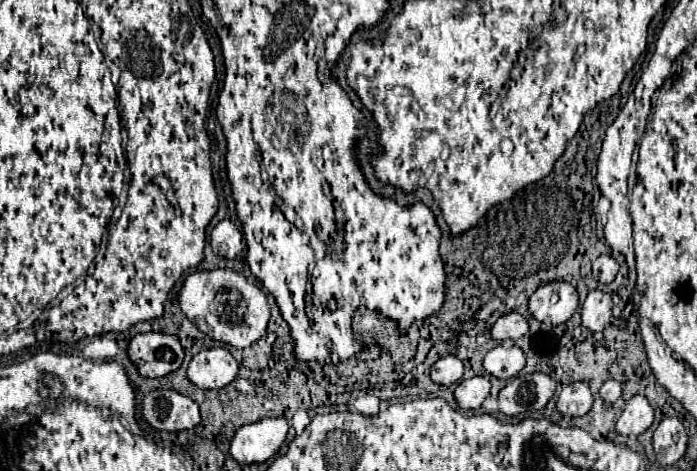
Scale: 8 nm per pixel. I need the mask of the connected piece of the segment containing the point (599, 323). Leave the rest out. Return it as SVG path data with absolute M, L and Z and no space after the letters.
M602 290L588 292L582 304L582 326L590 332L604 330L612 320L612 298Z

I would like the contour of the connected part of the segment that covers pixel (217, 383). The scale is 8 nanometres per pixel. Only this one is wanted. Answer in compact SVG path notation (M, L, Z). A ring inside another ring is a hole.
M210 348L200 350L188 364L188 380L202 388L224 388L228 386L238 374L238 364L234 356L226 348Z

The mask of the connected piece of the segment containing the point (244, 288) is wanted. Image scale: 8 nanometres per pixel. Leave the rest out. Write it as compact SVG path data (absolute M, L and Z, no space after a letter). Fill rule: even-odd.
M218 268L218 270L198 270L198 272L190 274L182 284L182 290L178 294L178 302L180 302L182 312L188 316L190 322L194 322L198 326L200 332L204 332L206 336L210 336L214 340L226 342L234 348L248 348L252 342L262 338L266 334L266 326L268 326L268 320L270 320L270 306L268 306L264 292L256 284L250 284L242 274L232 272L232 270L222 270L222 268ZM220 290L238 290L238 292L232 292L230 300L222 302L222 306L228 306L228 308L240 306L240 304L246 308L238 316L238 320L232 320L230 314L226 314L226 312L218 314L218 302L216 302L218 298L216 296L218 296Z

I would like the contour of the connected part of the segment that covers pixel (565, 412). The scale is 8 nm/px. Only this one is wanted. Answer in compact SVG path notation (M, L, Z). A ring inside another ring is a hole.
M574 382L564 386L556 400L558 412L566 418L578 418L584 416L592 408L592 394L586 382Z

